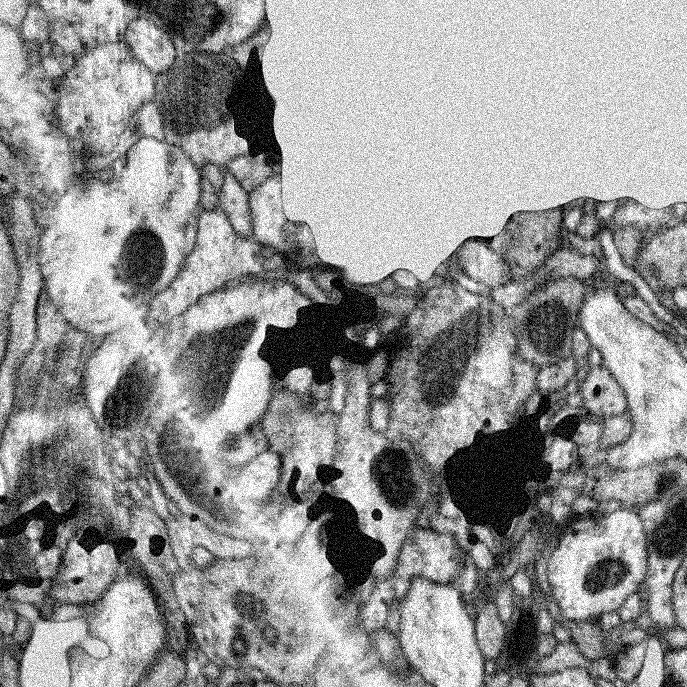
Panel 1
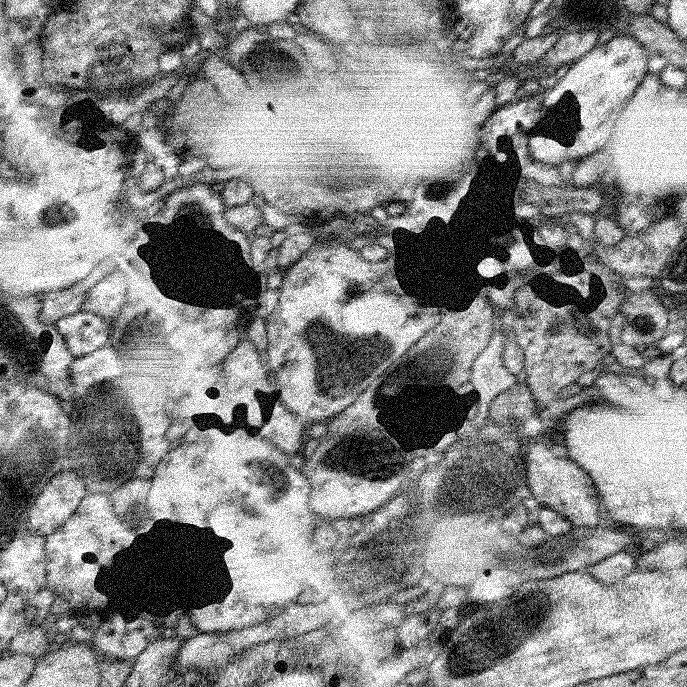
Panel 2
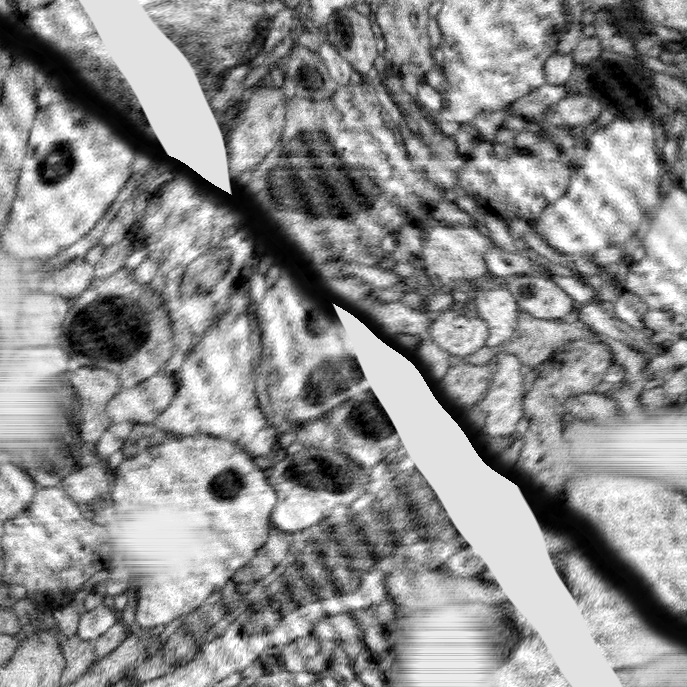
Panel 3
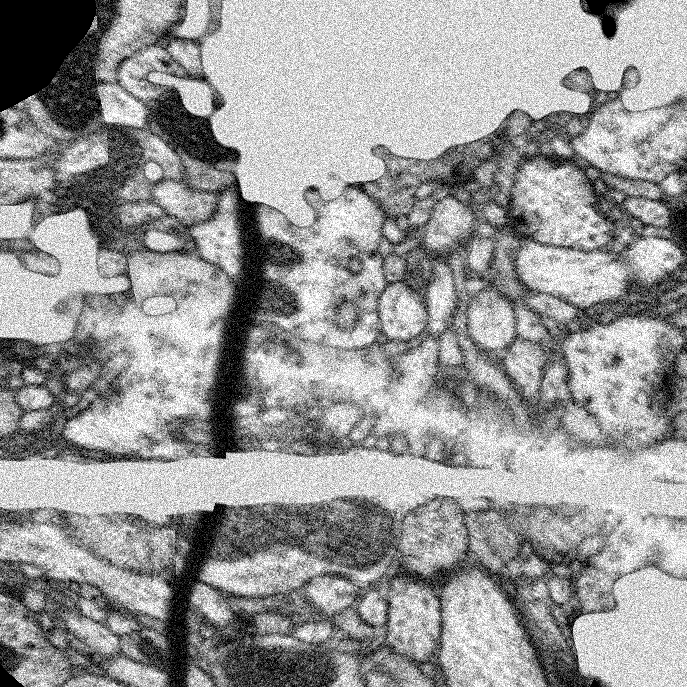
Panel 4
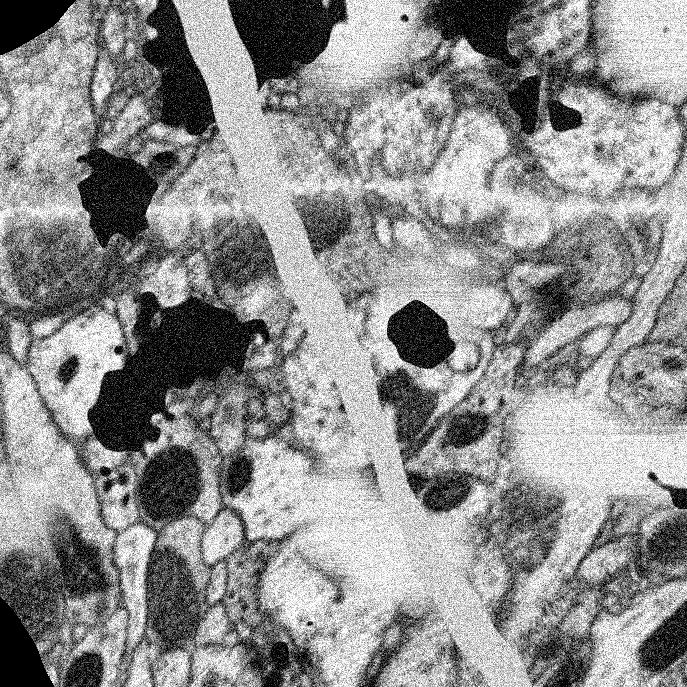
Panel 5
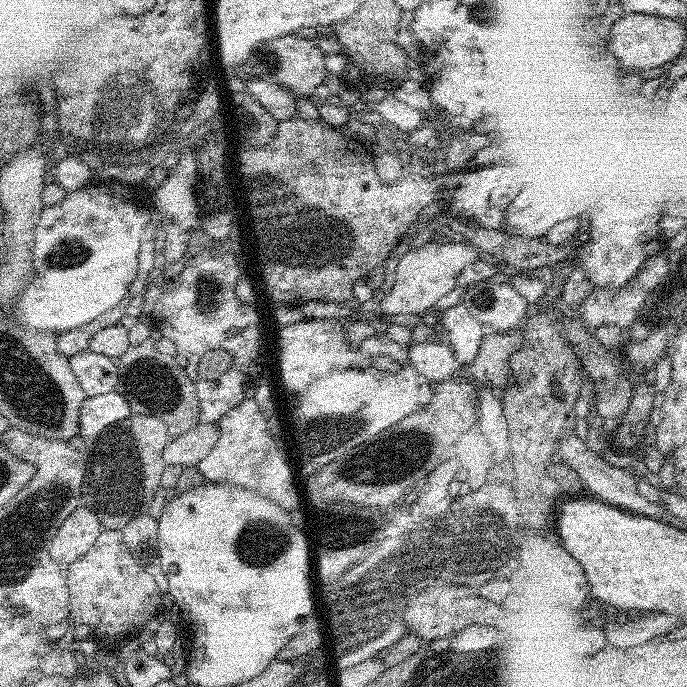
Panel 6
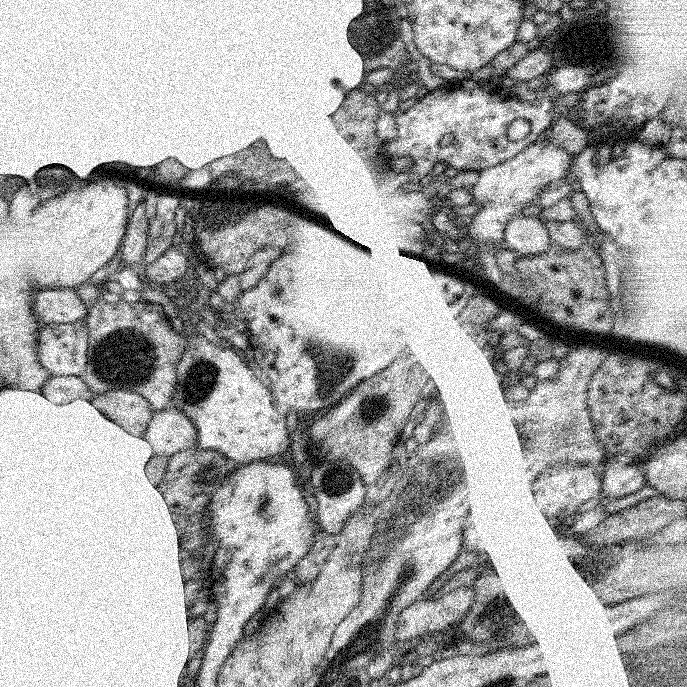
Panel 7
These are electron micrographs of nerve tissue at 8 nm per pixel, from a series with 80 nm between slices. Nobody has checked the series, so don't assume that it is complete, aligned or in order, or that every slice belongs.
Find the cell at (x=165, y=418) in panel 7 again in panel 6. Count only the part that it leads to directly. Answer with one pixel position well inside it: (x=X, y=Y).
(x=191, y=448)

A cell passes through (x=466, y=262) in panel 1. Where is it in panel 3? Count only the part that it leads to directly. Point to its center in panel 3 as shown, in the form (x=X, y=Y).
(x=259, y=125)

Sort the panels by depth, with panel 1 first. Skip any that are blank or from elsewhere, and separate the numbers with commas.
1, 2, 6, 3, 4, 5, 7

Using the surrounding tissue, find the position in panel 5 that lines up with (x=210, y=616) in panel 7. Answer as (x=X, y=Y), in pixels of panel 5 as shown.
(x=310, y=684)

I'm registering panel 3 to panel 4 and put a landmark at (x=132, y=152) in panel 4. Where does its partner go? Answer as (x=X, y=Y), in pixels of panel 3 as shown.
(x=66, y=396)

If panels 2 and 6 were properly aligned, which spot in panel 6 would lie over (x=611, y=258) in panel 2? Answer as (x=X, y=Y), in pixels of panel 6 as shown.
(x=585, y=301)

